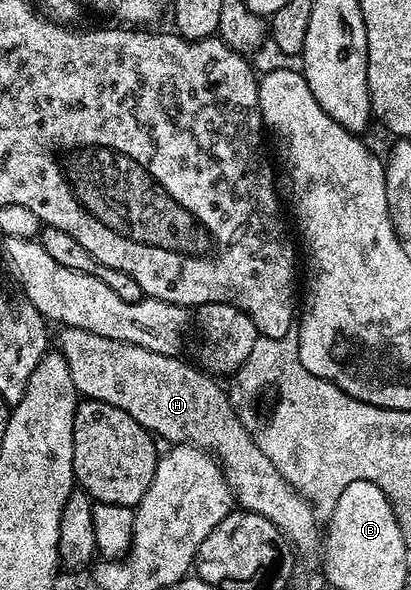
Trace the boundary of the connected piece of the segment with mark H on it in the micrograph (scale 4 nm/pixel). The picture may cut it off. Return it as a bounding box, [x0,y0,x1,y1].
[60,327,320,553]

